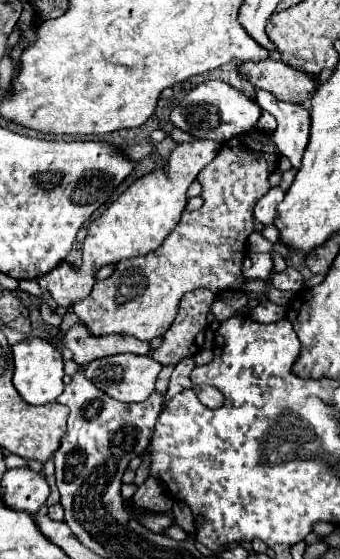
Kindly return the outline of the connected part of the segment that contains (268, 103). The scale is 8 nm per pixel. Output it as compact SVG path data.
M256 89L256 101L260 103L260 107L264 107L266 111L270 111L276 117L278 127L271 136L259 134L255 136L263 143L274 141L276 147L280 149L280 153L290 159L292 167L300 169L302 155L304 155L304 149L308 145L308 135L310 135L308 109L304 105L280 101L272 93L262 91L262 89Z

